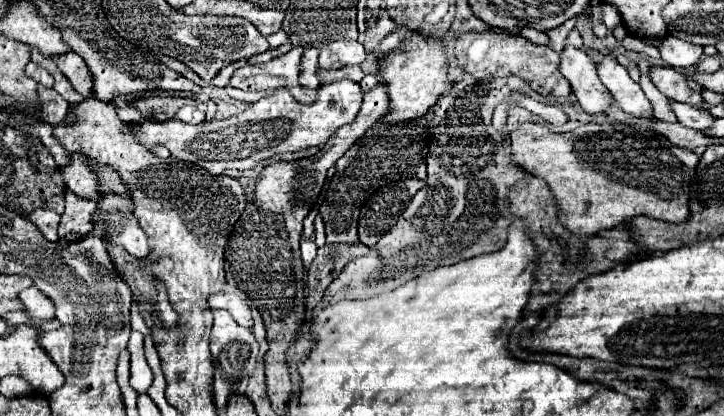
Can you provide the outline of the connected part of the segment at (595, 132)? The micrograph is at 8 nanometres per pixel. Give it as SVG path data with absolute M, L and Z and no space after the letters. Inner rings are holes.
M521 124L511 134L511 162L525 172L547 182L557 202L557 218L573 234L595 236L599 230L609 230L633 216L647 216L665 222L685 222L689 218L689 186L699 156L691 150L677 148L651 130L641 130L629 124L585 124L573 132L553 134L547 124Z

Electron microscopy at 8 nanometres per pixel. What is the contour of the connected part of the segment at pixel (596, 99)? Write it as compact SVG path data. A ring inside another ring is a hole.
M565 46L559 56L561 56L559 70L569 82L579 106L587 114L597 114L607 110L613 102L613 96L601 84L597 76L597 66L589 58L589 54L573 46Z

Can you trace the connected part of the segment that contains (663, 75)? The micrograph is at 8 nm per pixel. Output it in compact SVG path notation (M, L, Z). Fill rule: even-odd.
M653 66L649 70L649 78L655 84L655 88L667 96L669 100L675 102L685 102L691 106L699 106L703 104L703 98L699 92L693 92L691 88L687 88L687 80L685 74L677 72L671 66Z

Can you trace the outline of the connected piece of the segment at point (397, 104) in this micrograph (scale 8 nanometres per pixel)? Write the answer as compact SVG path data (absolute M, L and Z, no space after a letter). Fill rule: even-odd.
M413 34L377 62L377 74L383 76L389 94L389 112L381 116L381 122L391 124L425 116L437 104L437 98L453 86L447 78L447 56L441 48L441 40L425 40Z

